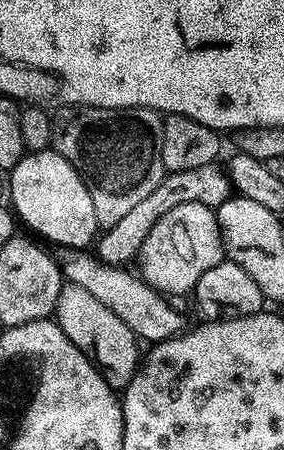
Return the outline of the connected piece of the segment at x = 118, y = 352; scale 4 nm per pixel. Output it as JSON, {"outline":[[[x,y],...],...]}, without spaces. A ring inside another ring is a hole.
{"outline":[[[64,285],[61,286],[56,302],[54,322],[83,355],[92,360],[101,372],[106,373],[117,388],[127,387],[142,362],[142,350],[140,351],[141,344],[136,334],[126,325],[126,321],[122,321],[122,317],[102,305],[102,301],[94,297],[94,293],[75,285]]]}

